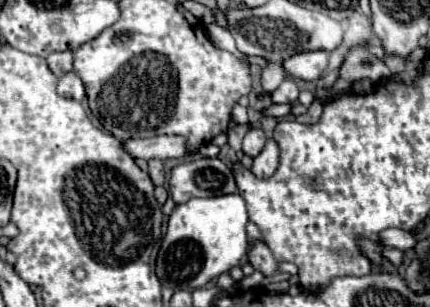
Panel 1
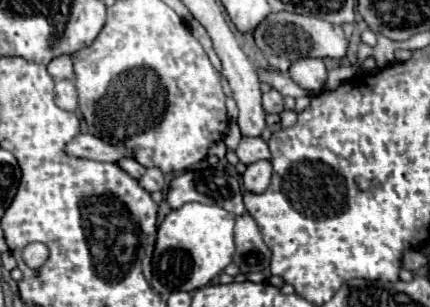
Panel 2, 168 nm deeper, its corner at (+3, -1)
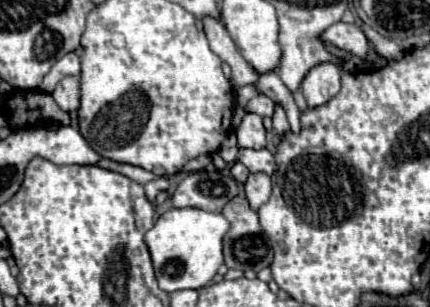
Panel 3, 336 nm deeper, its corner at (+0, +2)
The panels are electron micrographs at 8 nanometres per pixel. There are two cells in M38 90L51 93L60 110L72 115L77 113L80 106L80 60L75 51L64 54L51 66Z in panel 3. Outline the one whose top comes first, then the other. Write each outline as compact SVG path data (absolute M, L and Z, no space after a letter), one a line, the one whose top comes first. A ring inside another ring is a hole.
M75 51L64 54L63 58L57 60L49 69L49 73L43 77L39 85L40 92L52 93L57 83L67 76L80 75L80 60Z
M80 75L63 78L51 96L60 110L72 115L77 113L80 106Z

